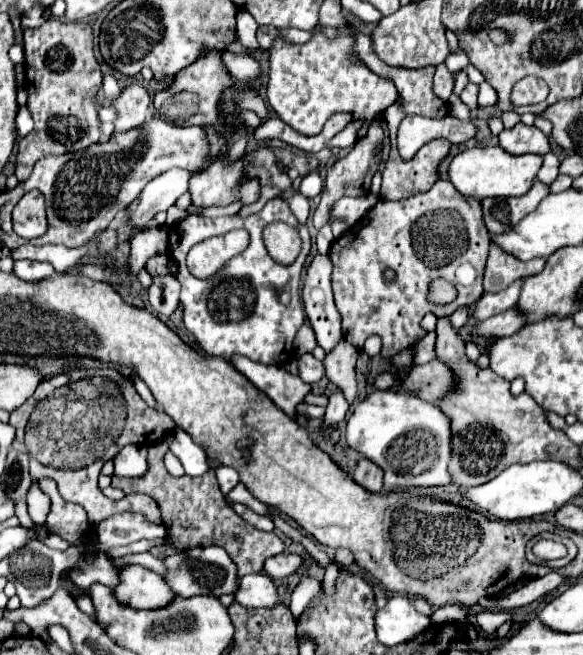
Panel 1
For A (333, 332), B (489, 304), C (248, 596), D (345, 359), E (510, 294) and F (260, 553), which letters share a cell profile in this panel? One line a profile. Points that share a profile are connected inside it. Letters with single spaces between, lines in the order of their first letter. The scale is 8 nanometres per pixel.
A
B E
C
D
F

